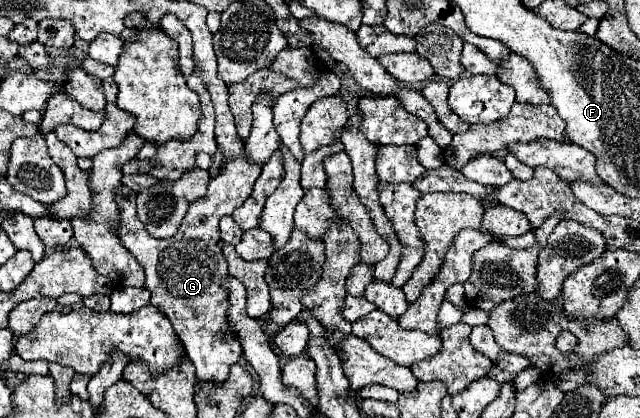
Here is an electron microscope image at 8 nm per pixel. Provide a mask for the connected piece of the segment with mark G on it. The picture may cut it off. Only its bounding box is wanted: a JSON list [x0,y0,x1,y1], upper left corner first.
[110,156,260,382]

